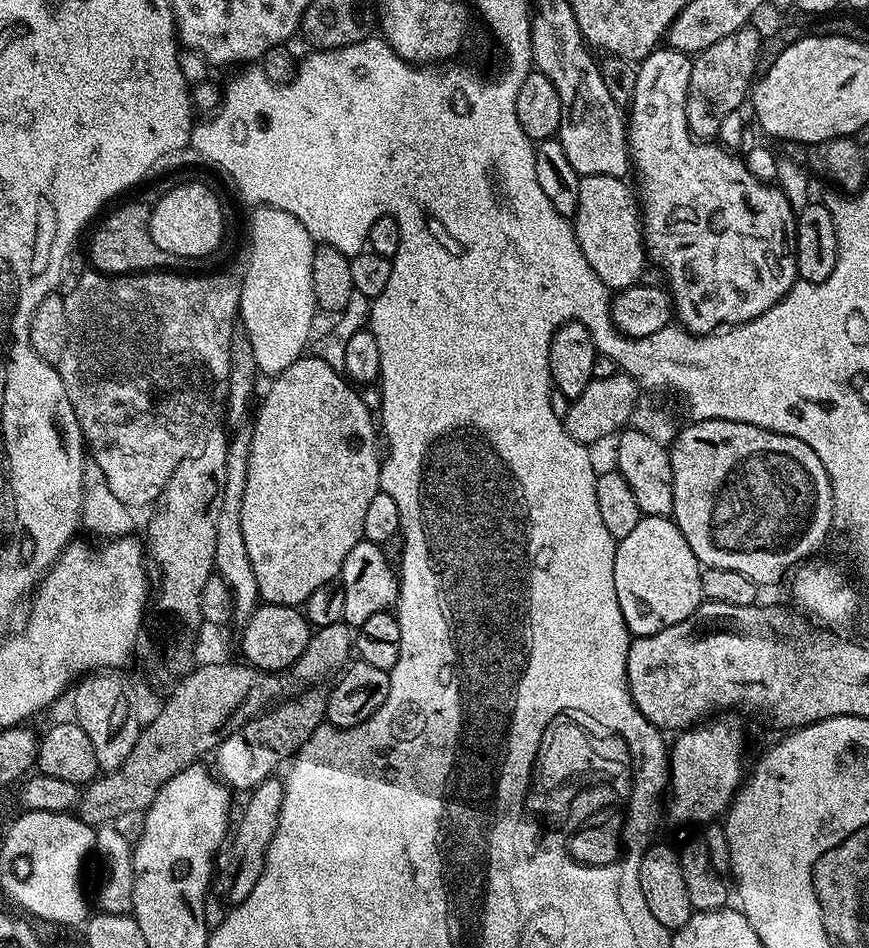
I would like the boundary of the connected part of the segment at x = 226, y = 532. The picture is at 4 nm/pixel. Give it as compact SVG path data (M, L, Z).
M246 430L229 439L226 454L226 479L222 496L222 507L218 512L217 533L215 535L215 575L225 580L232 591L235 619L243 622L256 611L261 603L258 578L254 578L254 566L250 566L245 539L242 538L242 494L246 490L249 472L251 433Z

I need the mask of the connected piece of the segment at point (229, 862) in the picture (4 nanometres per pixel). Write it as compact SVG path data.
M280 778L263 780L258 787L253 788L247 797L248 805L245 806L240 821L237 824L235 821L230 839L217 855L214 861L214 892L217 892L228 906L242 904L249 896L250 890L254 890L256 880L264 869L270 838L274 838L274 830L278 826L283 797L284 781Z

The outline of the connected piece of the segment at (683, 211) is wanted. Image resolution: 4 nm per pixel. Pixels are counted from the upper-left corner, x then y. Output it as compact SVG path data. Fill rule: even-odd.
M667 46L657 47L656 51L639 61L637 81L630 111L627 113L628 151L630 153L631 167L634 174L640 179L640 192L638 188L638 200L644 203L642 207L642 227L644 230L644 246L654 259L660 263L664 276L668 279L667 291L674 309L675 319L679 327L688 332L694 332L697 336L706 336L710 332L723 329L725 326L739 326L749 324L754 318L766 314L770 306L778 303L787 292L792 289L798 277L796 275L796 213L792 211L790 202L786 202L786 194L782 194L779 186L772 182L763 184L736 154L716 142L697 142L686 122L686 94L688 93L688 79L692 69L692 60L685 53Z

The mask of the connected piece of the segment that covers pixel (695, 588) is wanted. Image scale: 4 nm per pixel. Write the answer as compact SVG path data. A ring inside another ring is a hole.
M641 515L638 526L619 540L614 554L614 590L629 633L633 637L658 634L658 630L666 630L666 626L690 618L704 600L701 567L675 520L667 516Z

